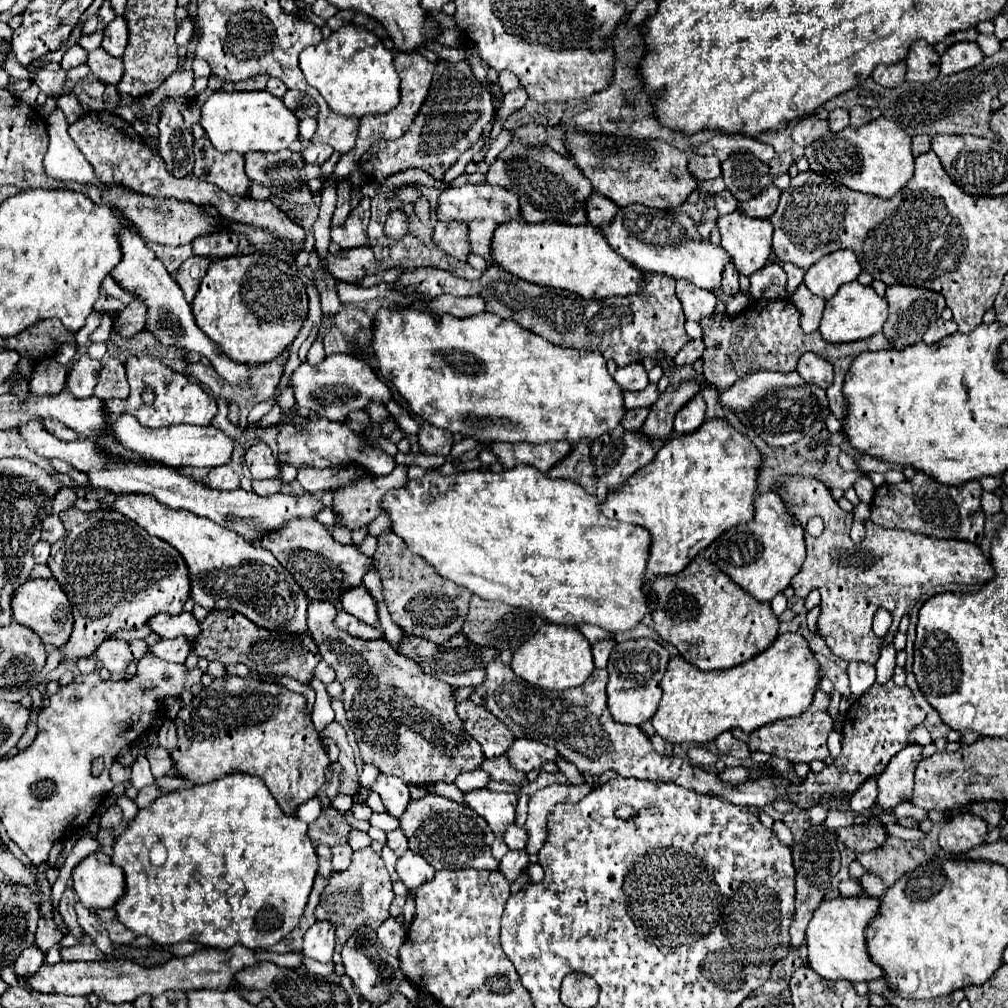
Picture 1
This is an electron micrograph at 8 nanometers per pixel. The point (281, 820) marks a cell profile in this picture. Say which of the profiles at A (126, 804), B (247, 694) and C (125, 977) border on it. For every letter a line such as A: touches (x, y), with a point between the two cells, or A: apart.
A: touches (135, 816)
B: touches (256, 776)
C: touches (231, 947)

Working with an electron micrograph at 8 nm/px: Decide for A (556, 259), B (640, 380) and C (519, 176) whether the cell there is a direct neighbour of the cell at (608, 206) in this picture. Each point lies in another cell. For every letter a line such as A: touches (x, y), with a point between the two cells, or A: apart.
A: touches (593, 225)
B: apart
C: touches (585, 206)

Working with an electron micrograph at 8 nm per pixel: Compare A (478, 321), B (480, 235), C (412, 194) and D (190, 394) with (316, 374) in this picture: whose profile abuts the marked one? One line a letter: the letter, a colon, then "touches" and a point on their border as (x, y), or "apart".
A: touches (379, 375)
B: apart
C: apart
D: apart

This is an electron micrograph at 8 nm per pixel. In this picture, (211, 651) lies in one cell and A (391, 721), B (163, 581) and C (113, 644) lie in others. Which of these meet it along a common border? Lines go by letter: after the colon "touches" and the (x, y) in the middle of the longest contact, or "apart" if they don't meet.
A: touches (316, 644)
B: apart
C: apart

